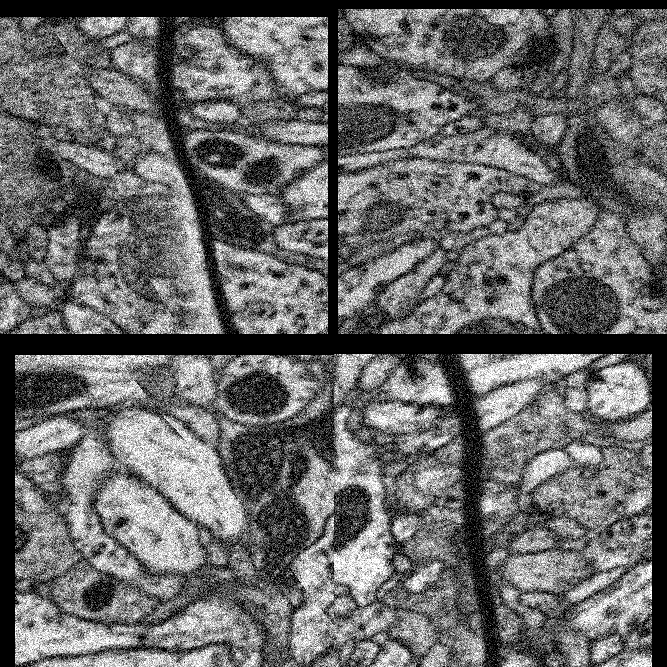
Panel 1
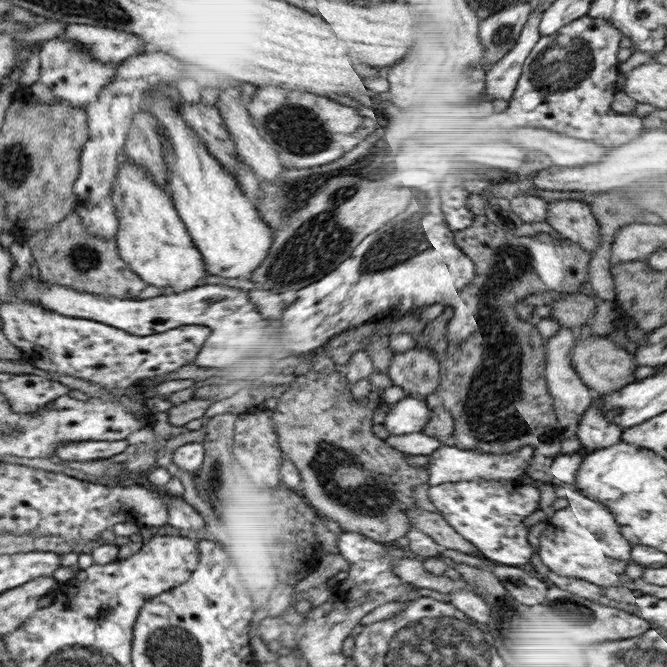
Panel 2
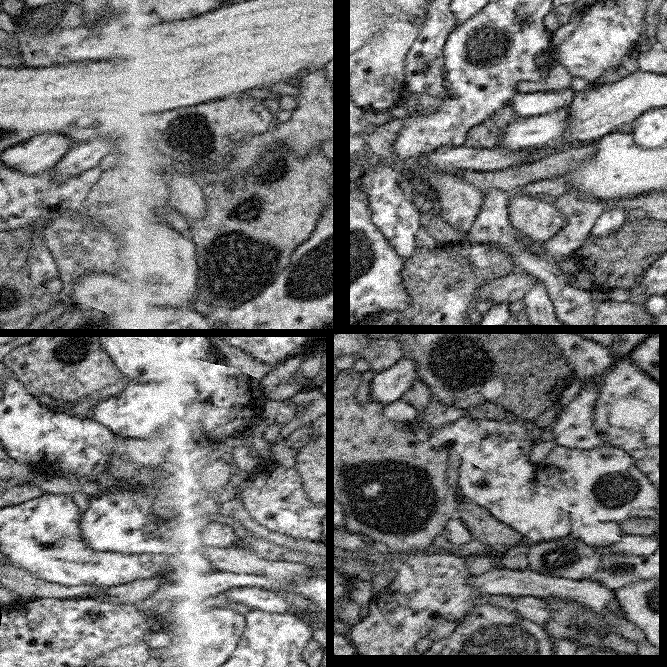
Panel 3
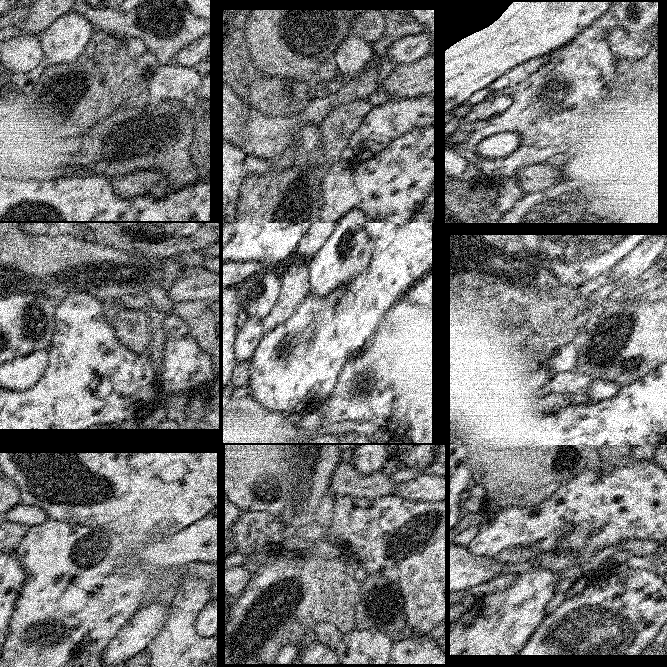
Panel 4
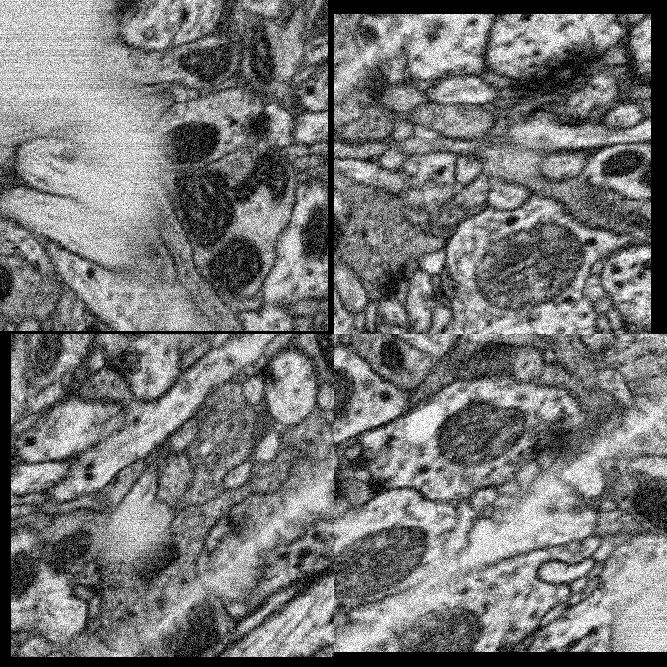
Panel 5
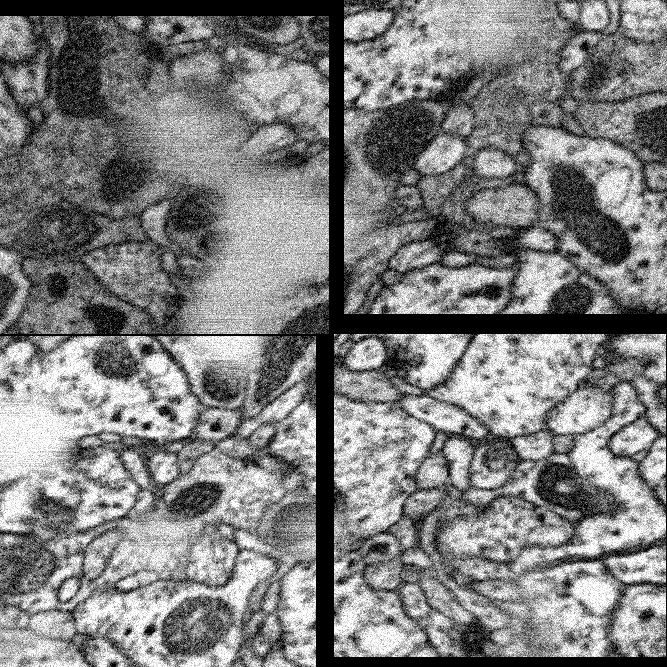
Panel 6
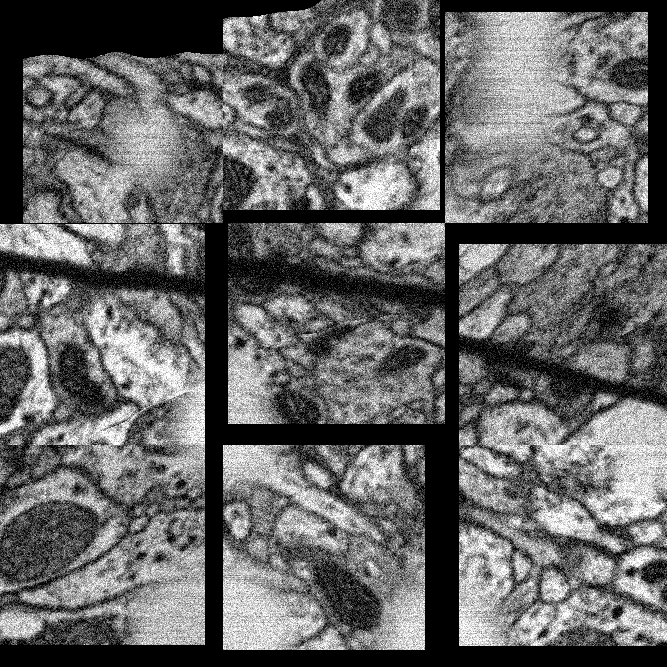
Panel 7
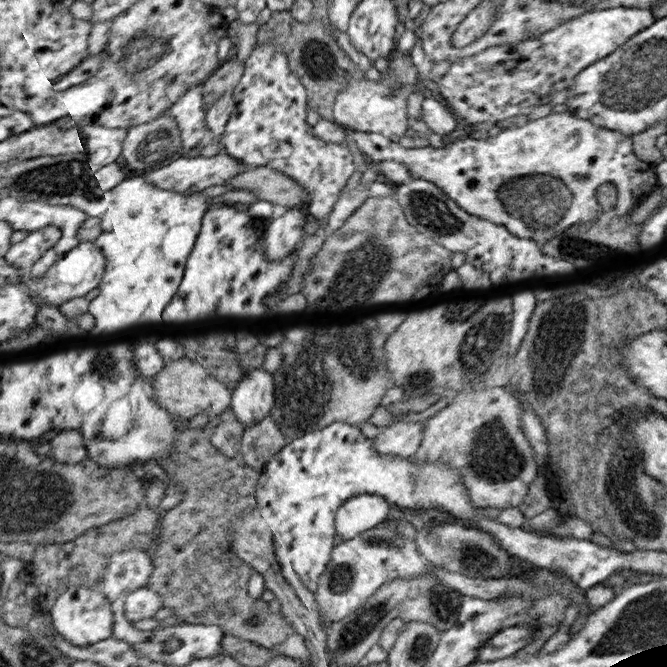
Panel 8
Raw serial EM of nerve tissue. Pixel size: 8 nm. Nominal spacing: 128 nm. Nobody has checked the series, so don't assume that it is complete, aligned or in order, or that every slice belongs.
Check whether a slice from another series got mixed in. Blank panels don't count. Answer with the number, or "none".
none

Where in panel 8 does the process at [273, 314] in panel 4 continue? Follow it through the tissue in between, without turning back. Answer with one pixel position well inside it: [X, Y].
[146, 145]

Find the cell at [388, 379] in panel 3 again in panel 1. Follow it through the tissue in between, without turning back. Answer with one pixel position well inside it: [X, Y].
[393, 656]

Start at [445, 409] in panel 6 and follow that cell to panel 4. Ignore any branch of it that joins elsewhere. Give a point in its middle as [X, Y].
[425, 489]

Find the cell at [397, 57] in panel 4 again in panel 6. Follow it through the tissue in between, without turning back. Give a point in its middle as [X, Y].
[489, 163]

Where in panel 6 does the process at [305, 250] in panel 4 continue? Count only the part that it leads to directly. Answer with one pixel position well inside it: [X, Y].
[537, 447]

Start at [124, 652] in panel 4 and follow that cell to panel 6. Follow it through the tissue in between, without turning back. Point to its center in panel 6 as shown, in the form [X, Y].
[583, 410]

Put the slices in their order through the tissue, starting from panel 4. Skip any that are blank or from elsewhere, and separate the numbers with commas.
4, 6, 8, 7, 5, 1, 2, 3

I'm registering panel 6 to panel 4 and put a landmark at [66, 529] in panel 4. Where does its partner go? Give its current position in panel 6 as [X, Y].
[554, 270]

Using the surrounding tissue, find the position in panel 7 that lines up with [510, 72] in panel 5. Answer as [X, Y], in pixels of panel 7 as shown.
[555, 457]

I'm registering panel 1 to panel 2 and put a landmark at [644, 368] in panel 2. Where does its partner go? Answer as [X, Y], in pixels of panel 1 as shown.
[624, 564]

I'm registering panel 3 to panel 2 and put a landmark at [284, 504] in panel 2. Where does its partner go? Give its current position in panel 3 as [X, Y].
[317, 554]

